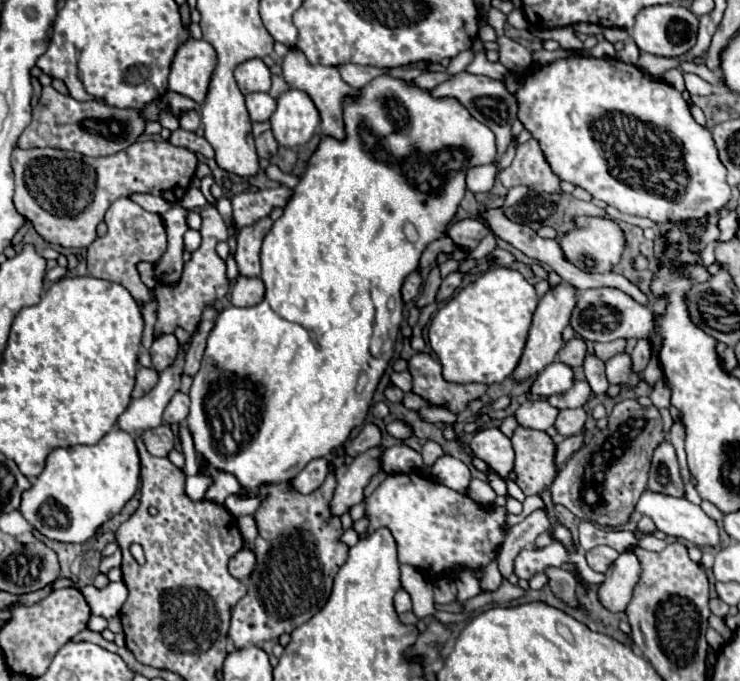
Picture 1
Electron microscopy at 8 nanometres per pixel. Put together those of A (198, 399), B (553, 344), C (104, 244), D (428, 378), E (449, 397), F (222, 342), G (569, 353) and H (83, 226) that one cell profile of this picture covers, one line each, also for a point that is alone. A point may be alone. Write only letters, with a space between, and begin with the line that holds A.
A F
B
C
D E
G
H

